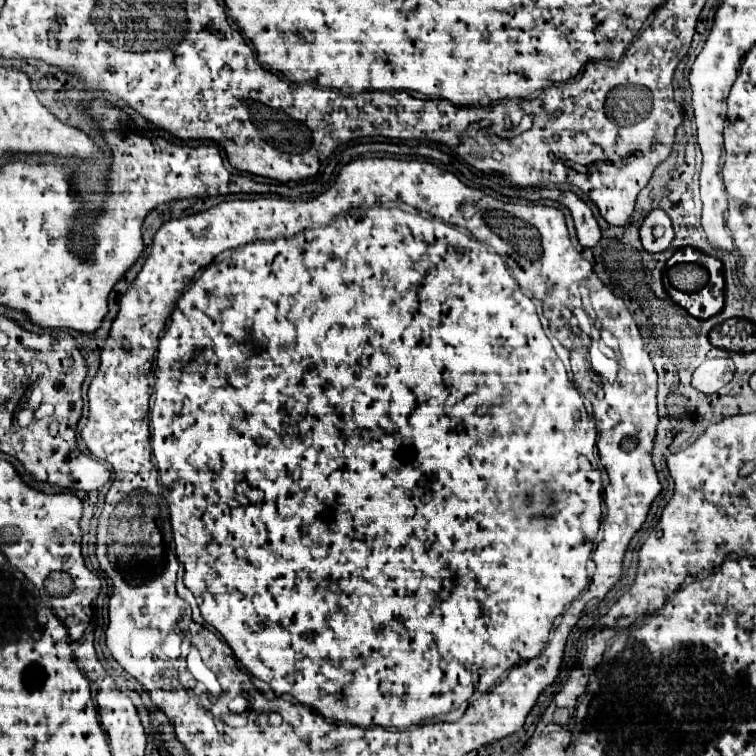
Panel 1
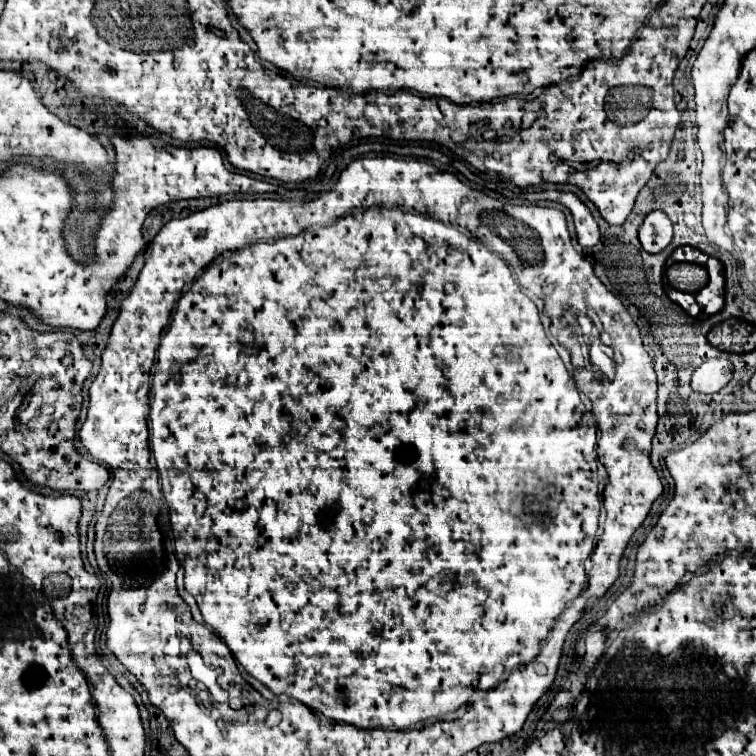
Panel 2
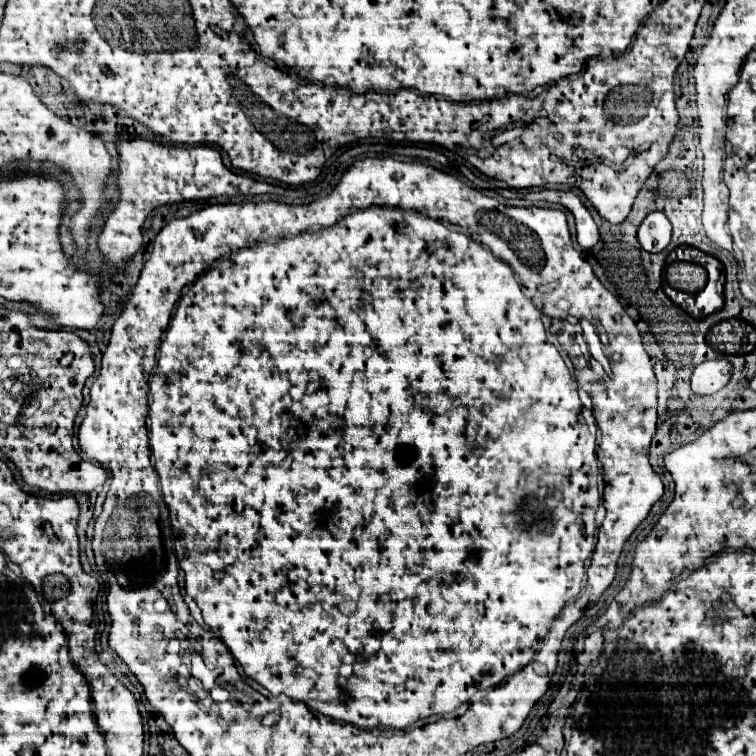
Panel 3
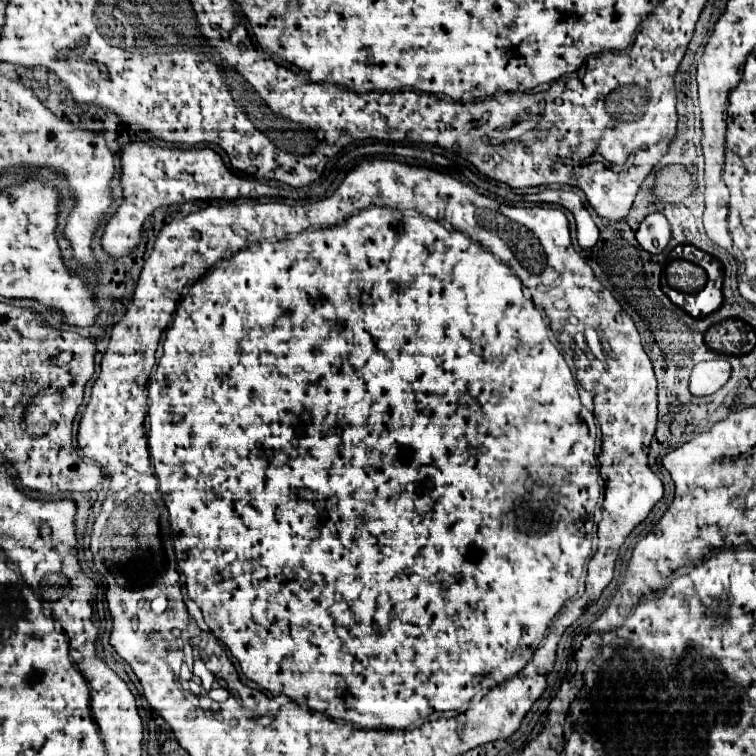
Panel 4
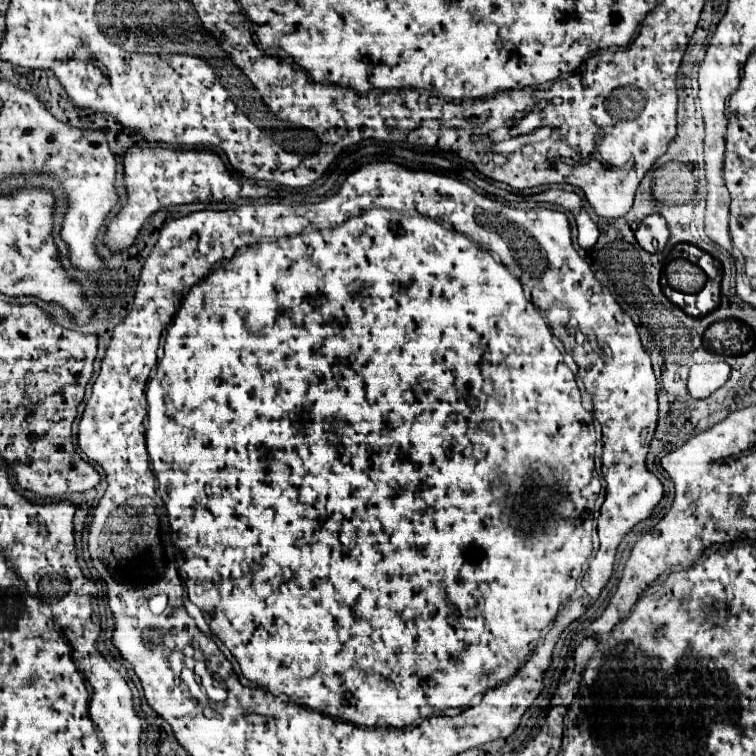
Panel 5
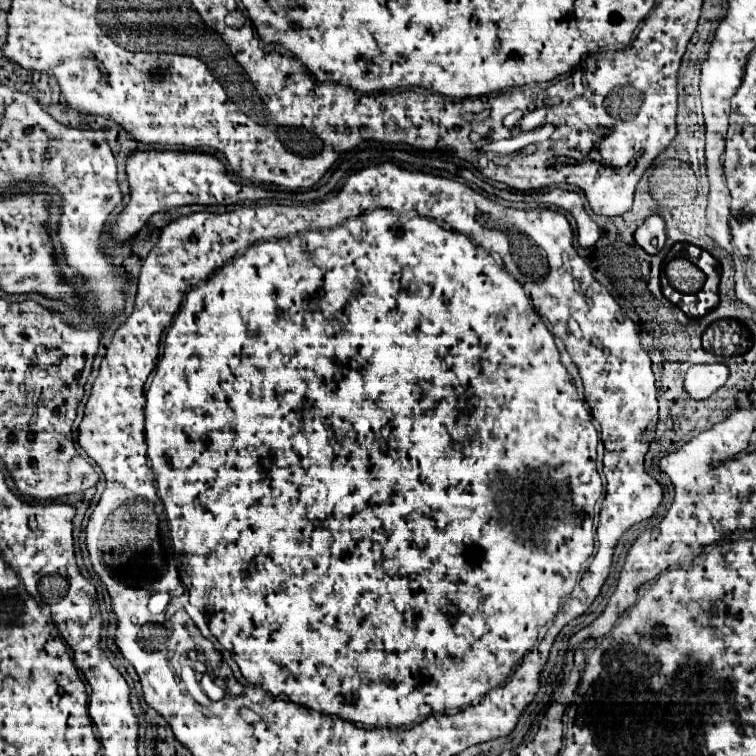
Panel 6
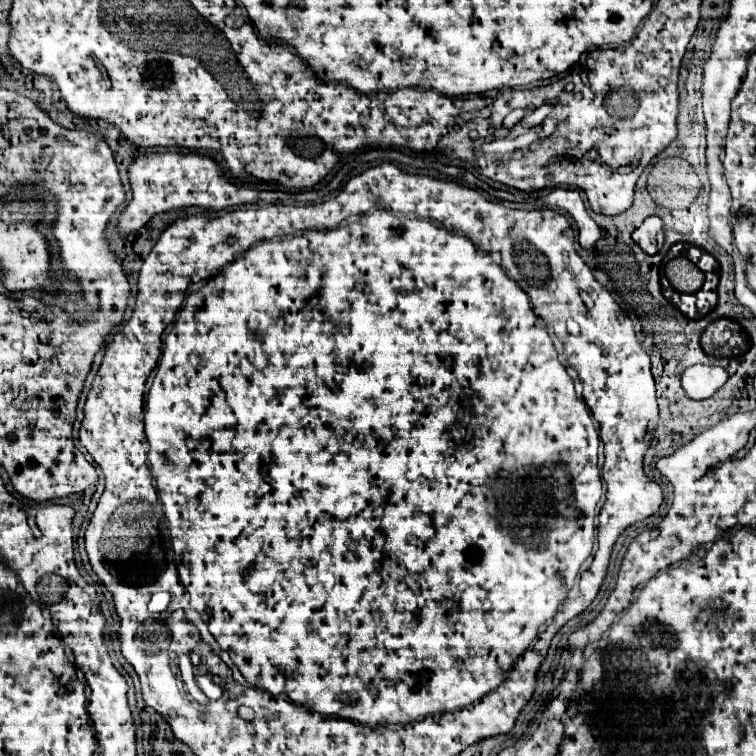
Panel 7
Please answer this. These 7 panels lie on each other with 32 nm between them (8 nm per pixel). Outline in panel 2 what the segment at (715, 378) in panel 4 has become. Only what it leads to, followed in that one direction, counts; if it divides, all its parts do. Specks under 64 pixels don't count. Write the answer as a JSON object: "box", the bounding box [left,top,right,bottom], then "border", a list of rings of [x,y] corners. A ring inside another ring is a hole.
{"box":[692,358,734,394],"border":[[[726,358],[706,360],[692,374],[692,390],[702,392],[702,394],[714,394],[730,382],[732,370],[734,370],[734,366]]]}

